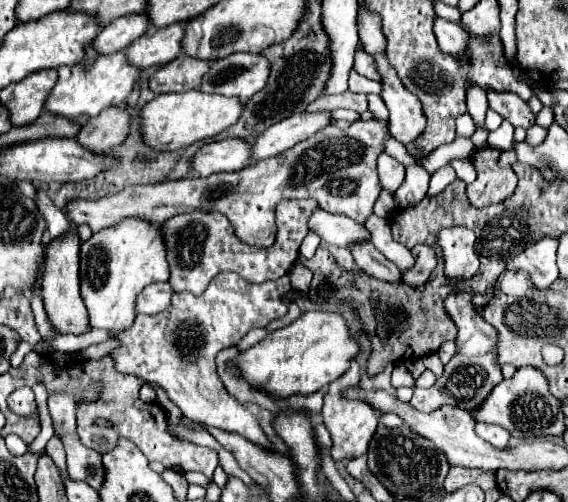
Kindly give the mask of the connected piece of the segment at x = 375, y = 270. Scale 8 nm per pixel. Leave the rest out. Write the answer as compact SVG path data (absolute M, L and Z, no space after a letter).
M359 241L359 245L349 245L349 251L357 267L367 275L391 283L401 283L401 271L397 269L397 265L391 263L383 253L379 253L371 241Z

